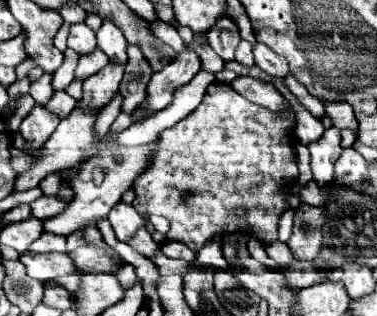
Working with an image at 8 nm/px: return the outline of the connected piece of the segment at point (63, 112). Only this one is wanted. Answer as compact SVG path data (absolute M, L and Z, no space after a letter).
M56 91L54 95L52 95L52 99L48 101L48 109L50 111L54 111L60 119L64 119L72 109L74 109L74 105L76 105L76 99L74 97L70 97L66 91Z

